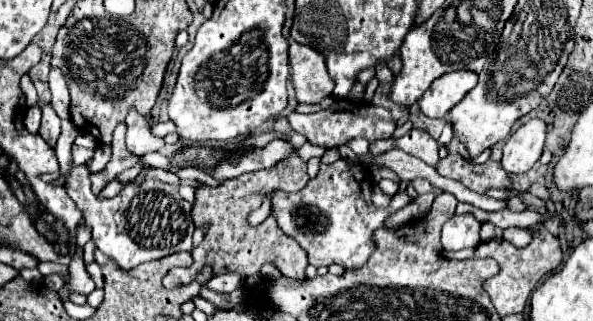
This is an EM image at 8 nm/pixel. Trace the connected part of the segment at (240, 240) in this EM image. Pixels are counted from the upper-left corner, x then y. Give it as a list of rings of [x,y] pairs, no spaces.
[[[290,157],[272,169],[244,173],[236,179],[228,179],[220,187],[202,185],[200,189],[196,189],[196,205],[192,211],[194,223],[202,225],[210,221],[210,229],[204,241],[192,251],[192,265],[189,268],[172,268],[162,281],[164,287],[172,289],[180,283],[188,284],[195,281],[196,275],[204,265],[212,267],[214,275],[236,271],[246,278],[260,275],[262,263],[273,262],[276,263],[283,276],[299,281],[305,279],[304,269],[308,265],[306,251],[294,239],[284,235],[276,225],[276,221],[272,219],[272,215],[258,227],[248,225],[248,215],[250,211],[262,205],[264,191],[274,191],[274,189],[298,191],[306,183],[308,183],[306,163],[298,157]]]

